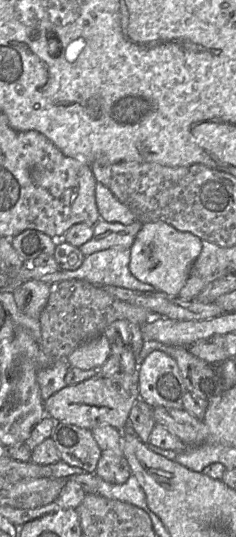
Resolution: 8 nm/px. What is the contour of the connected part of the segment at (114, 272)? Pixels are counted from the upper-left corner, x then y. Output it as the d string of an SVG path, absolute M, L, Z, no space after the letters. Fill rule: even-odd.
M110 248L93 253L73 271L64 270L64 281L84 280L94 285L107 285L134 291L154 292L155 289L135 278L129 270L130 249Z

